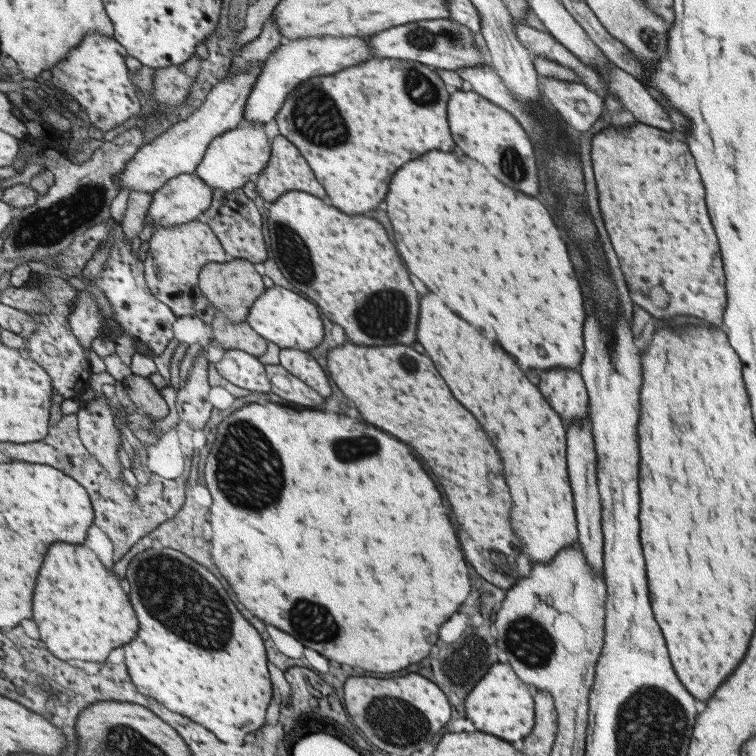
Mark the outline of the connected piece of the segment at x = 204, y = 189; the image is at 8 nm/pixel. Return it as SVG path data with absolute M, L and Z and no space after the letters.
M196 172L179 174L174 179L169 179L163 185L163 188L155 191L144 225L151 223L157 228L159 225L169 227L195 221L195 219L199 218L199 215L211 207L213 197L214 189Z

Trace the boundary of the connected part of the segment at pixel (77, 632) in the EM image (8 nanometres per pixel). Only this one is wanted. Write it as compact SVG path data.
M53 544L35 588L35 618L43 642L61 660L105 662L111 650L137 636L139 620L119 578L84 544Z

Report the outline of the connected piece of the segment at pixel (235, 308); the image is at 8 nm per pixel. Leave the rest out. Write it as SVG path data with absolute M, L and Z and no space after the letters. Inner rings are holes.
M232 258L224 263L212 262L205 265L199 277L199 286L203 294L213 302L213 306L222 311L226 318L233 323L240 323L249 318L251 307L267 291L261 275L259 264L245 259Z

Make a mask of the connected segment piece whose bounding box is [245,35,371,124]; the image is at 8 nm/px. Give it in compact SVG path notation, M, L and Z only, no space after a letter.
M323 35L321 37L303 37L294 41L283 41L280 47L270 54L264 62L262 72L246 106L245 119L251 123L265 123L276 120L279 111L285 106L287 96L299 87L301 83L312 79L313 76L325 76L335 74L347 66L355 66L363 60L371 58L370 46L367 46L369 38L363 37L335 37Z

